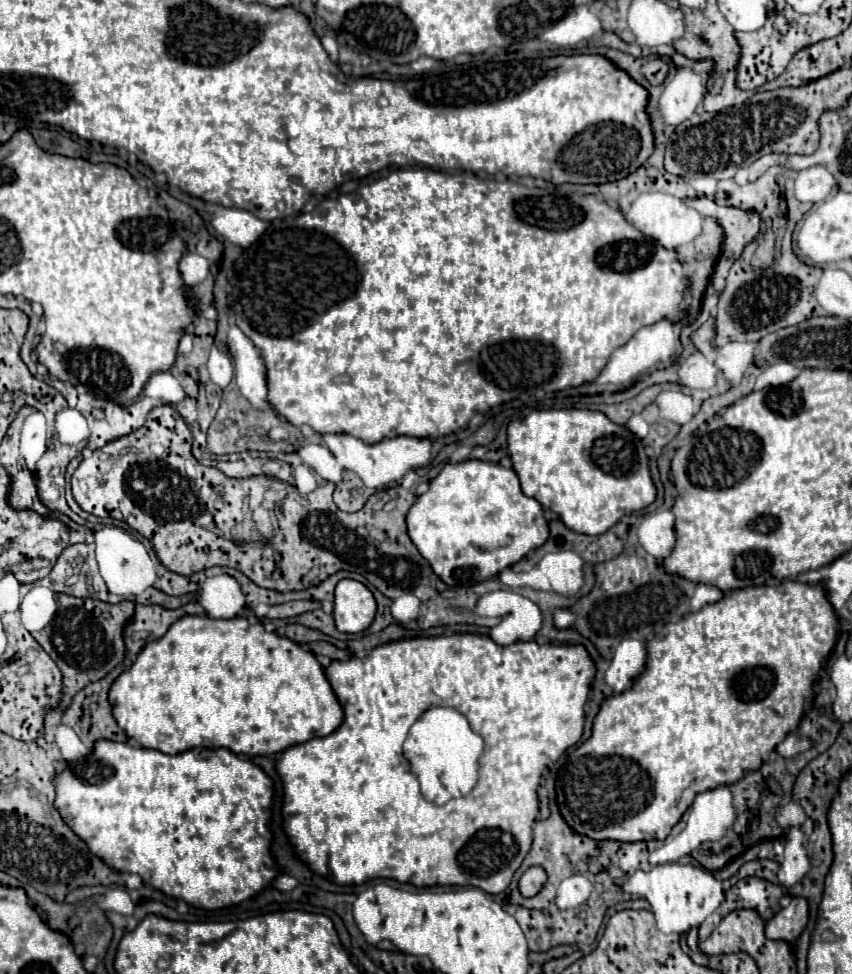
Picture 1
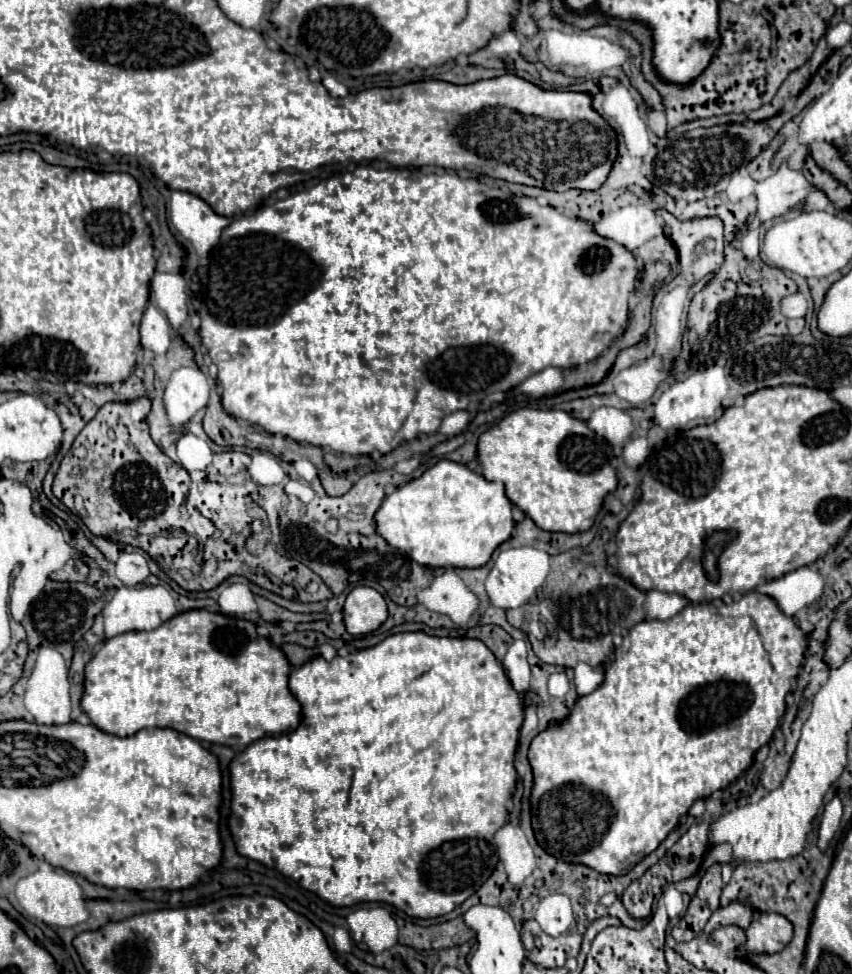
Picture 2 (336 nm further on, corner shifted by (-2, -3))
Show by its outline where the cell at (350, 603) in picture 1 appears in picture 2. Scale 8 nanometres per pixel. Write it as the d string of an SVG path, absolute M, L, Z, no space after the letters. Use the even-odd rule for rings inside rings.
M367 586L353 588L343 606L343 620L353 636L377 630L387 620L385 598Z

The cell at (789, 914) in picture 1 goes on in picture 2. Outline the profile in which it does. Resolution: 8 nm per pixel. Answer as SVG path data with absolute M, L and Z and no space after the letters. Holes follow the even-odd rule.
M755 914L745 930L745 946L757 954L781 952L793 936L793 924L781 914Z

